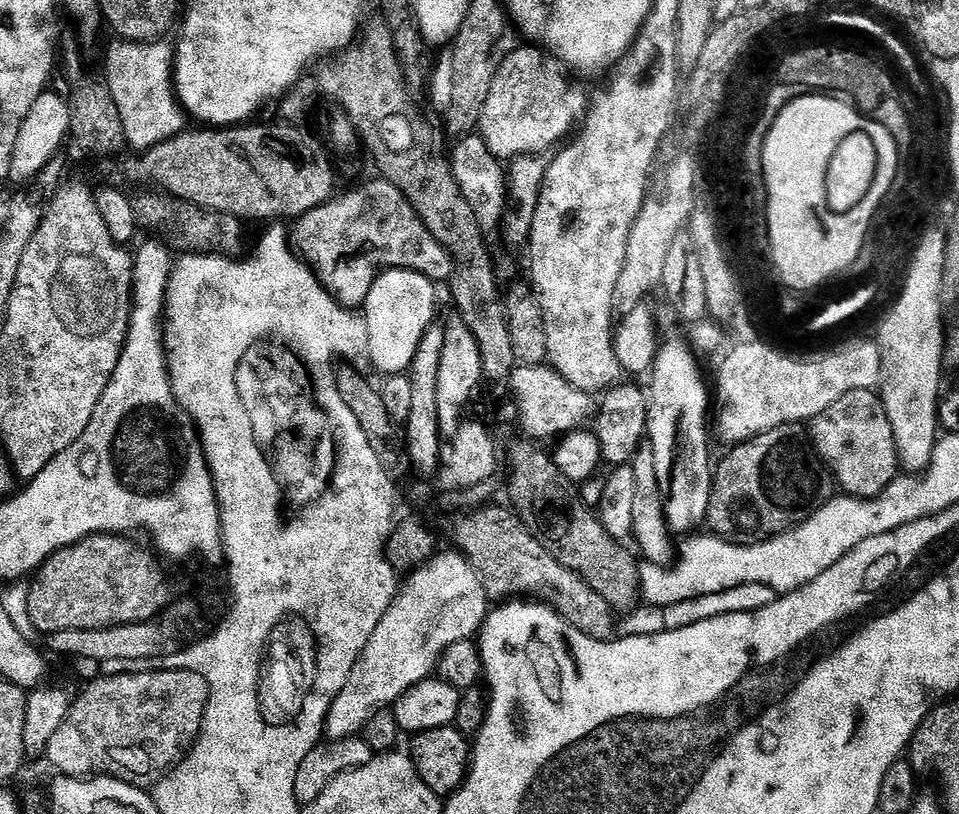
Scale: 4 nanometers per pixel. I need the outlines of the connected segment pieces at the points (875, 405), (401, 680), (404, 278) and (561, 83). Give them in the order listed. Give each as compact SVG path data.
M871 388L854 390L846 398L838 398L830 410L822 410L822 414L810 421L810 435L816 451L830 465L839 487L859 500L876 499L901 471L900 451L896 448L884 401Z
M441 551L433 555L431 560L419 565L408 585L406 583L403 585L402 591L389 608L387 615L374 630L346 686L342 686L342 690L330 706L326 721L326 736L329 741L345 740L348 736L360 736L376 713L395 705L402 694L406 694L416 684L429 679L437 671L440 656L448 647L456 642L472 640L479 633L490 611L487 587L467 558L461 556L459 551L451 551L444 553Z
M389 268L378 277L366 301L371 357L384 374L404 374L418 358L420 343L436 316L437 285L420 272Z
M520 46L512 53L511 60L497 76L480 116L479 131L486 146L490 146L492 153L501 162L532 158L528 156L536 156L539 152L551 153L551 148L565 139L561 132L538 132L538 120L542 122L542 108L550 110L548 120L554 120L556 102L570 94L574 82L566 82L567 76L562 76L563 68L558 68L558 58L555 55L549 54L543 47L532 47L536 48Z

